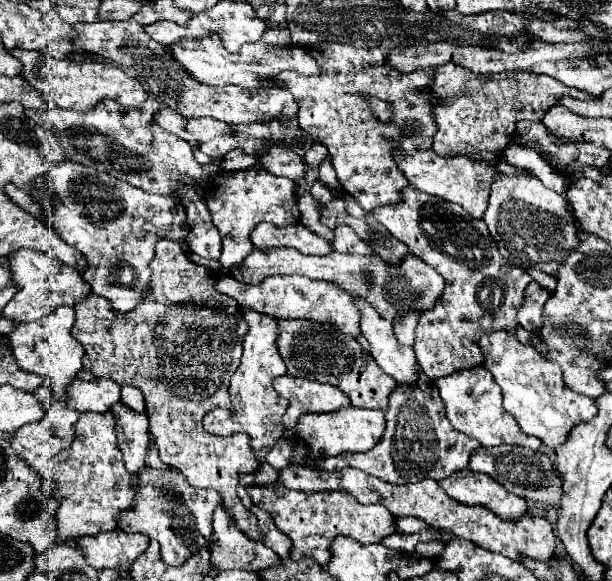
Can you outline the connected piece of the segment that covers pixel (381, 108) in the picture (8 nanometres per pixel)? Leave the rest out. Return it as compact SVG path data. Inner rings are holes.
M372 97L370 105L372 105L374 113L378 115L378 119L382 119L382 121L388 121L388 119L390 119L390 105L388 105L388 103L384 103L384 101L380 101L380 99L374 99L374 97Z

